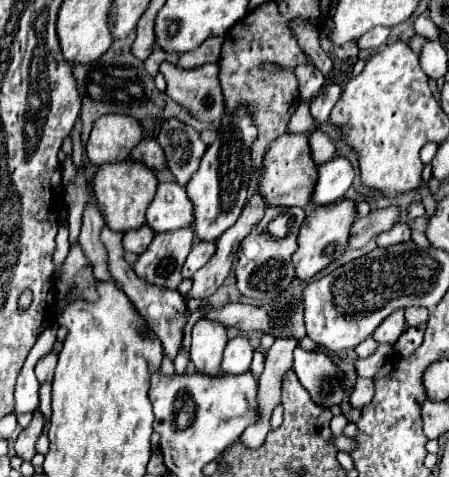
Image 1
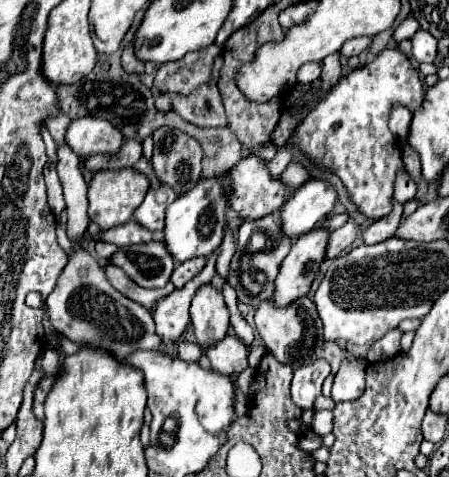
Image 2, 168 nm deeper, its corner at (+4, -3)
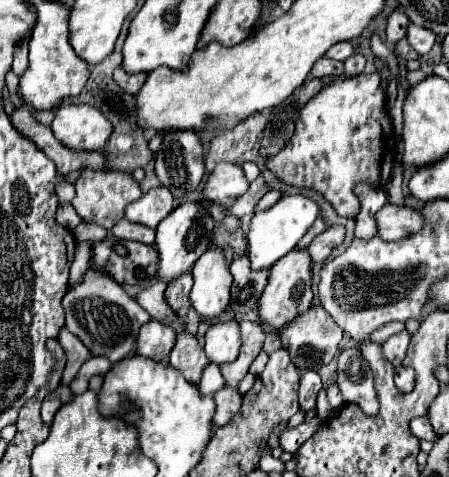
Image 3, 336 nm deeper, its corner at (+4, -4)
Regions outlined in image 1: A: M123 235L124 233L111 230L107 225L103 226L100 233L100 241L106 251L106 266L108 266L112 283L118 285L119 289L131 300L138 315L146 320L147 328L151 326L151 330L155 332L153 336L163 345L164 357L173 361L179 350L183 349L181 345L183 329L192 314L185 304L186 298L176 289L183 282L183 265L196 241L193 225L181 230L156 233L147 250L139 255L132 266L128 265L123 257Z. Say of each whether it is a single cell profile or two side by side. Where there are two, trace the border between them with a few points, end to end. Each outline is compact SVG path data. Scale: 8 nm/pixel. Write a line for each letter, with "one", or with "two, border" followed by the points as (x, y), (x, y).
A: two, border (132, 266), (132, 269), (142, 279), (160, 287), (175, 289)

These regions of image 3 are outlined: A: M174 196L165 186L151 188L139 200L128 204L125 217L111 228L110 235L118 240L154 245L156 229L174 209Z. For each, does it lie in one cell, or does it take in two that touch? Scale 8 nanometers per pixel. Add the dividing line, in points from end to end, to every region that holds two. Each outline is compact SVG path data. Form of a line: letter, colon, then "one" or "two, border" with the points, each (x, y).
A: two, border (125, 217), (130, 221), (142, 223), (155, 229)

